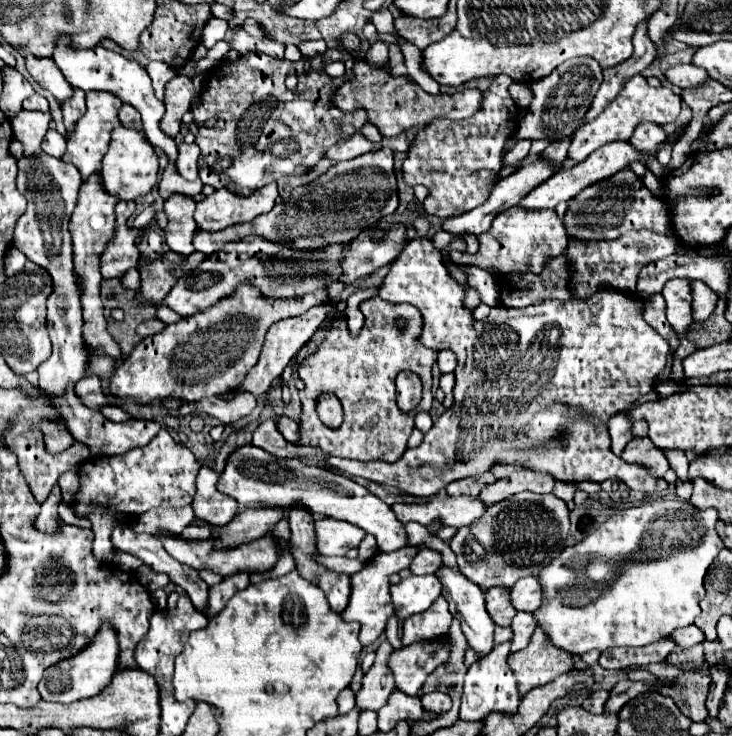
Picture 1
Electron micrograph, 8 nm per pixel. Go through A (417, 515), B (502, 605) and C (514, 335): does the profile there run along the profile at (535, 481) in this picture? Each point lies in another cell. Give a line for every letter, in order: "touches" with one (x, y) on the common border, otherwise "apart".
A: touches (482, 501)
B: apart
C: touches (541, 472)

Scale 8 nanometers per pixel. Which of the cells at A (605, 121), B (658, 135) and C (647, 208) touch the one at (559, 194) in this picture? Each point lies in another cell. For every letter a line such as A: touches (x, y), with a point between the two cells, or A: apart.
A: touches (598, 148)
B: touches (639, 149)
C: touches (596, 182)

